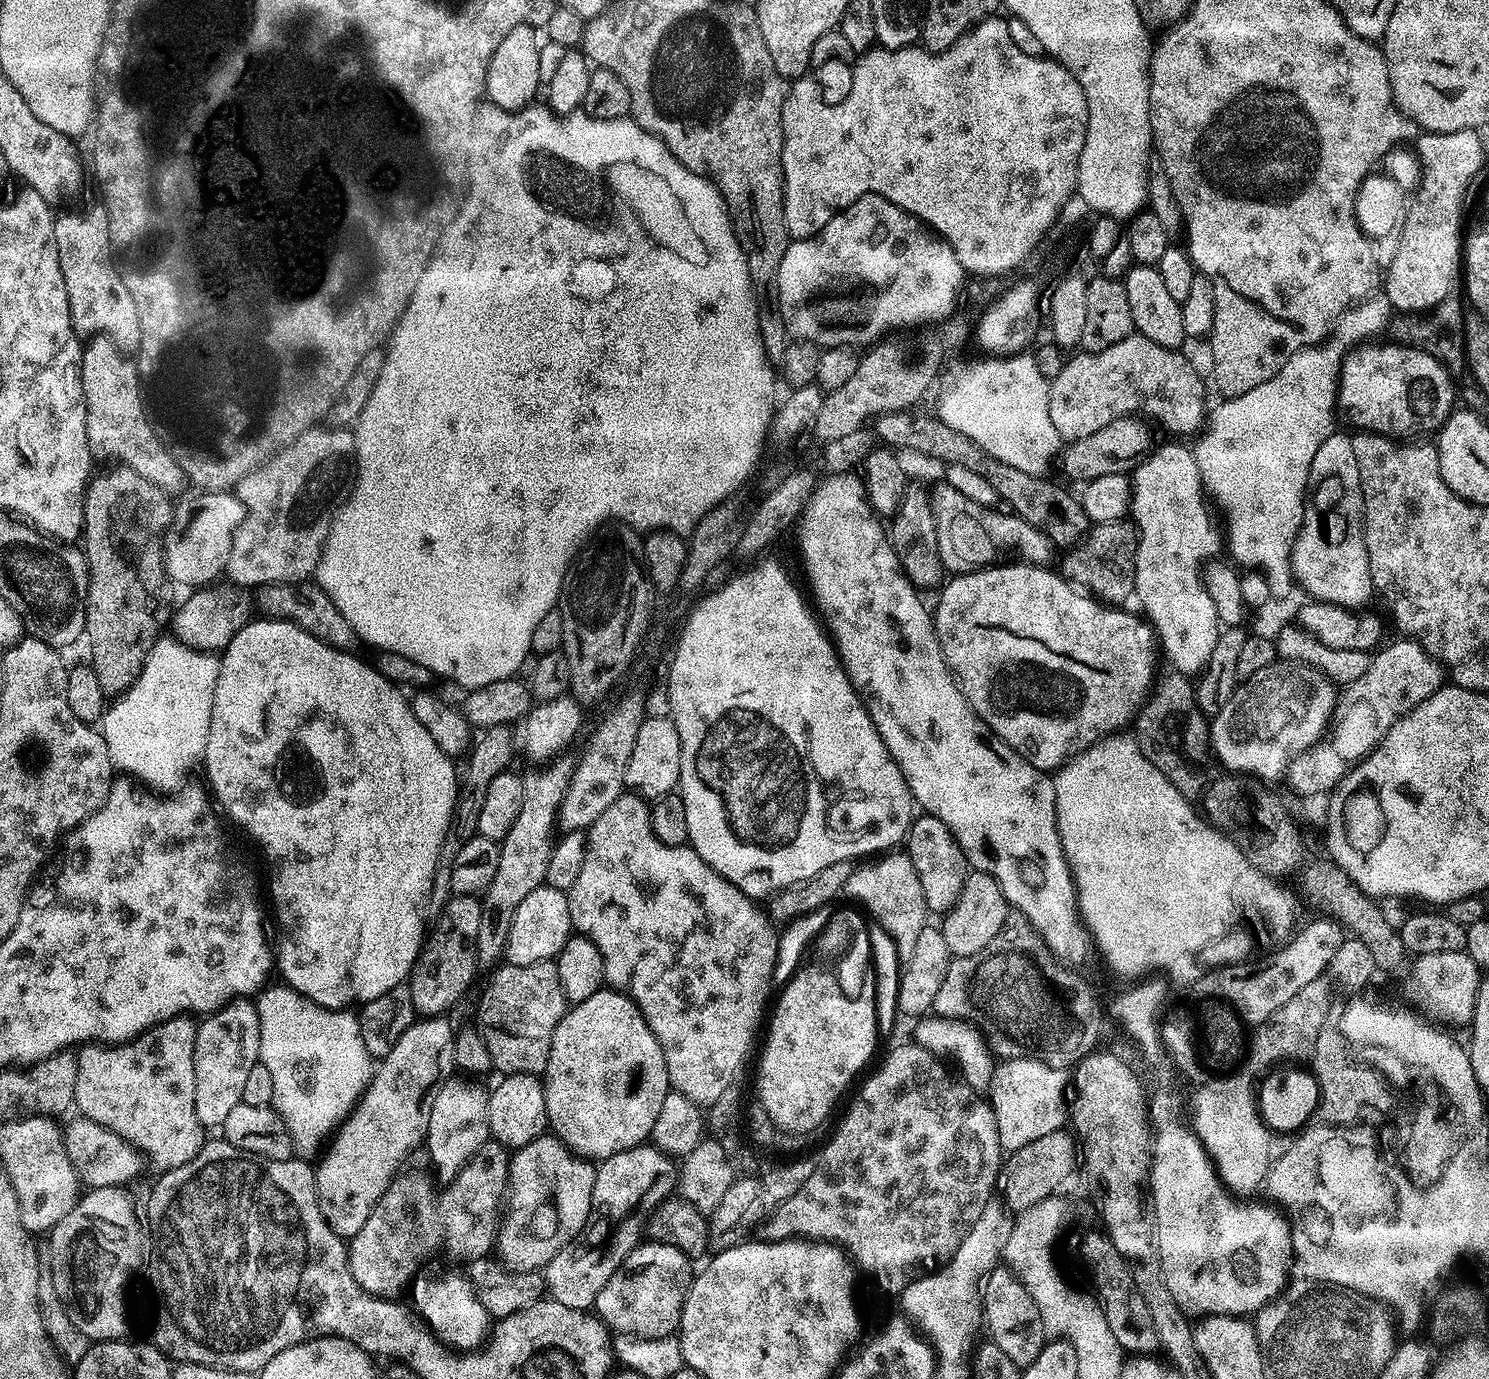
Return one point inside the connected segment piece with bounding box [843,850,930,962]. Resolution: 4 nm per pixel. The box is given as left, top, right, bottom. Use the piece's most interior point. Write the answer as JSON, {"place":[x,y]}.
{"place":[888,889]}

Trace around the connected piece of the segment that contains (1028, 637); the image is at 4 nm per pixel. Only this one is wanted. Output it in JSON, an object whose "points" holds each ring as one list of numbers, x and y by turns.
{"points":[[1027,562,1015,563,1001,563,999,566,989,566,974,572,953,575,939,589,940,601,937,602,936,608,934,604,936,637,944,660,952,671,952,678,968,705,972,707,972,711,976,713,976,717,986,722,988,729,1002,742,1006,742,1006,746,1013,748,1026,762,1030,762,1030,766,1042,772,1051,773,1053,770,1063,768,1065,764,1087,751,1093,744,1099,743,1100,740,1111,737,1113,734,1123,733,1124,727,1127,724,1129,727,1136,720,1149,699,1154,688,1154,681,1158,676,1158,671,1156,672,1158,637,1147,619,1139,615,1136,617,1132,612,1123,612,1123,607,1109,606,1075,587,1072,589,1058,573,1051,572,1051,567]]}

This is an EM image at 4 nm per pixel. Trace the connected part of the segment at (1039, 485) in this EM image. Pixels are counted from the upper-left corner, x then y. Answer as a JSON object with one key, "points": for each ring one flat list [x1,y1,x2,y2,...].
{"points":[[905,410,903,412,884,412,875,417,876,432,880,435,879,443,893,450,905,448,908,452,917,452,920,456,929,456,932,460,941,460,944,466,957,464,966,466,966,470,974,470,974,474,986,478,990,486,994,486,997,497,1009,504,1015,515,1021,516,1026,523,1052,541,1053,545,1071,546,1088,531,1090,521,1084,513,1084,507,1079,499,1062,489,1056,489,1044,476,1031,476,1026,470,1018,470,1014,466,1006,466,1006,462,998,462,982,446,970,442,966,434,958,434,954,426,946,426,939,415,923,416,920,410]]}

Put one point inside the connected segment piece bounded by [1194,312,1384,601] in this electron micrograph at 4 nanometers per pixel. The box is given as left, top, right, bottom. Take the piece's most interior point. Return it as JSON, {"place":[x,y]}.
{"place":[1256,457]}

